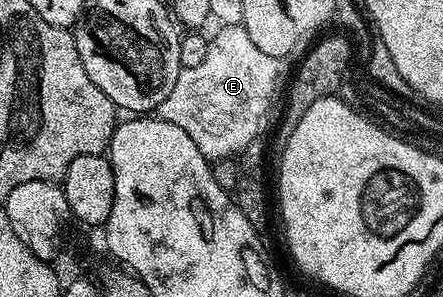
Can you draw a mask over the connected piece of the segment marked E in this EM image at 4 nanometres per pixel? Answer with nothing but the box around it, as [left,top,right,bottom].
[155,25,281,163]

